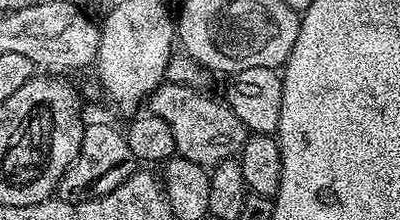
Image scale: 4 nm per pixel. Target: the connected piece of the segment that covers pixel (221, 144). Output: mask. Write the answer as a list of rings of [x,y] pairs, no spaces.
[[[162,82],[149,95],[148,105],[149,114],[168,121],[177,154],[193,163],[213,165],[237,156],[248,138],[245,124],[233,114],[230,107],[220,101],[216,103],[182,84]]]

